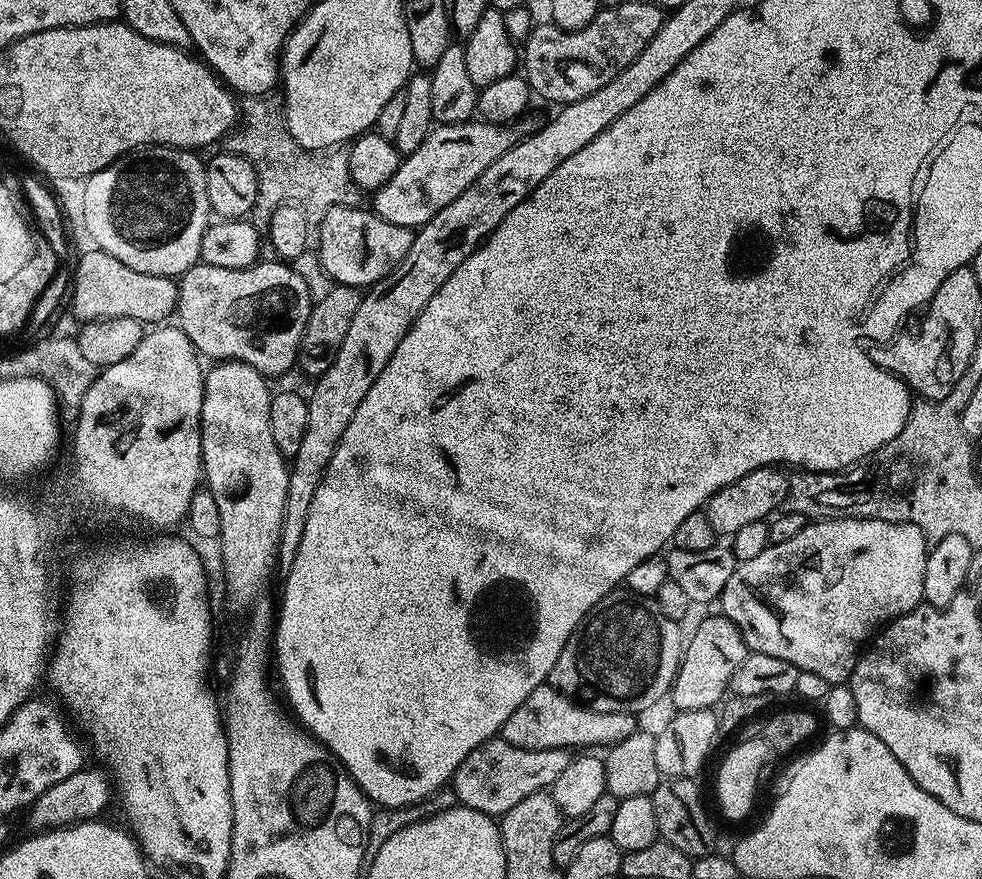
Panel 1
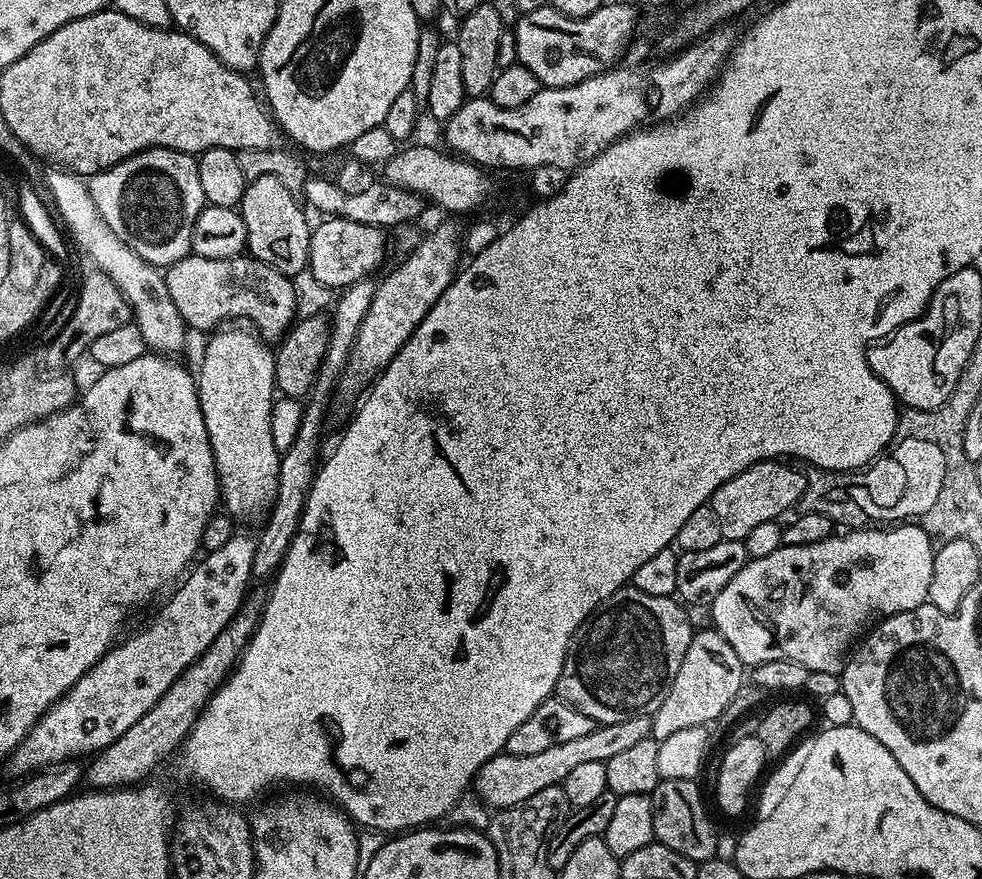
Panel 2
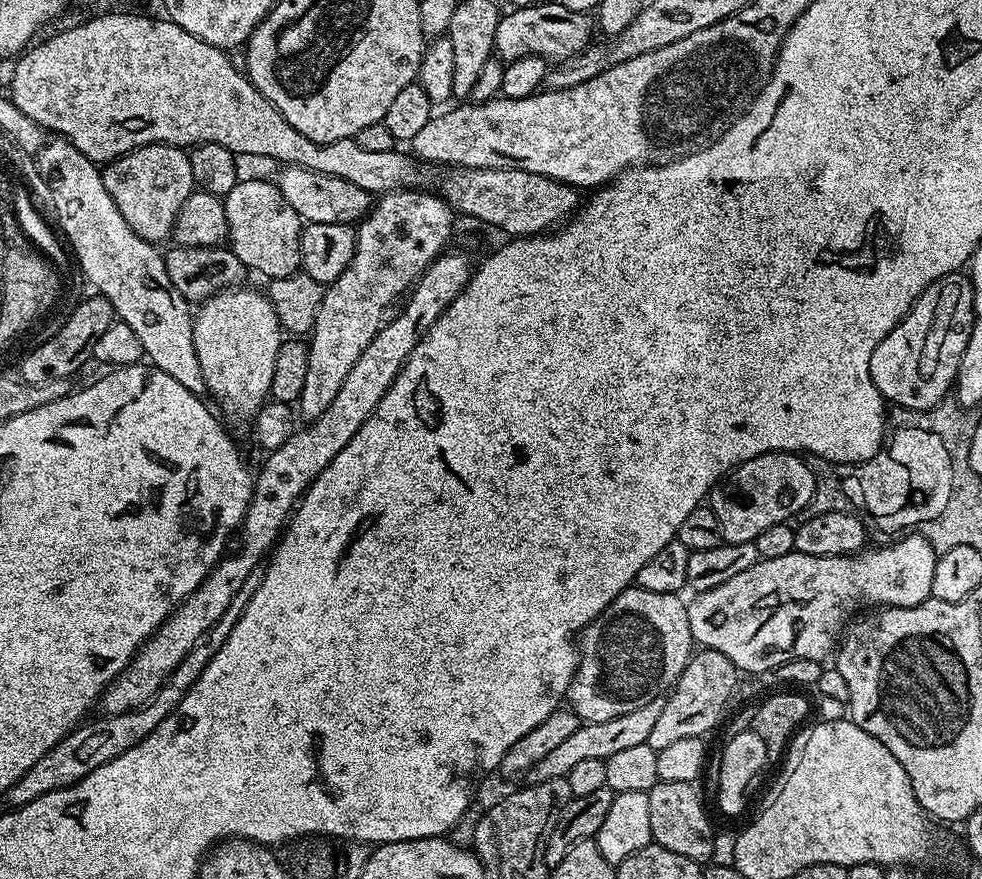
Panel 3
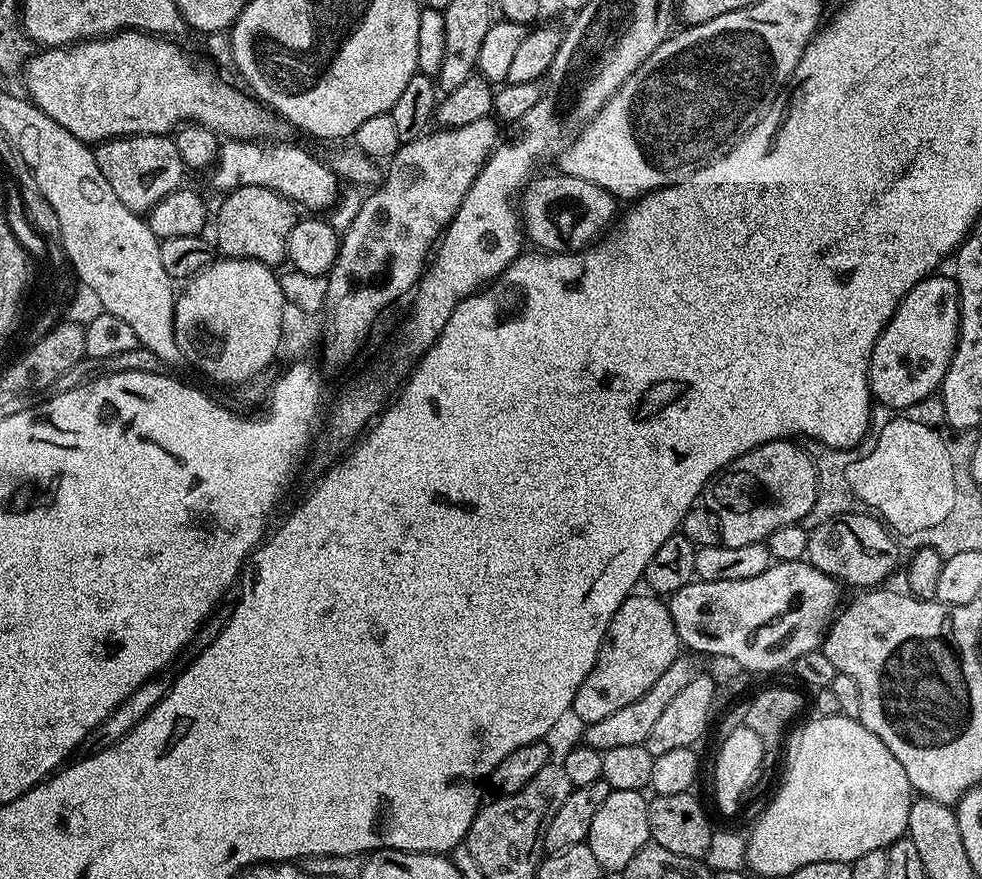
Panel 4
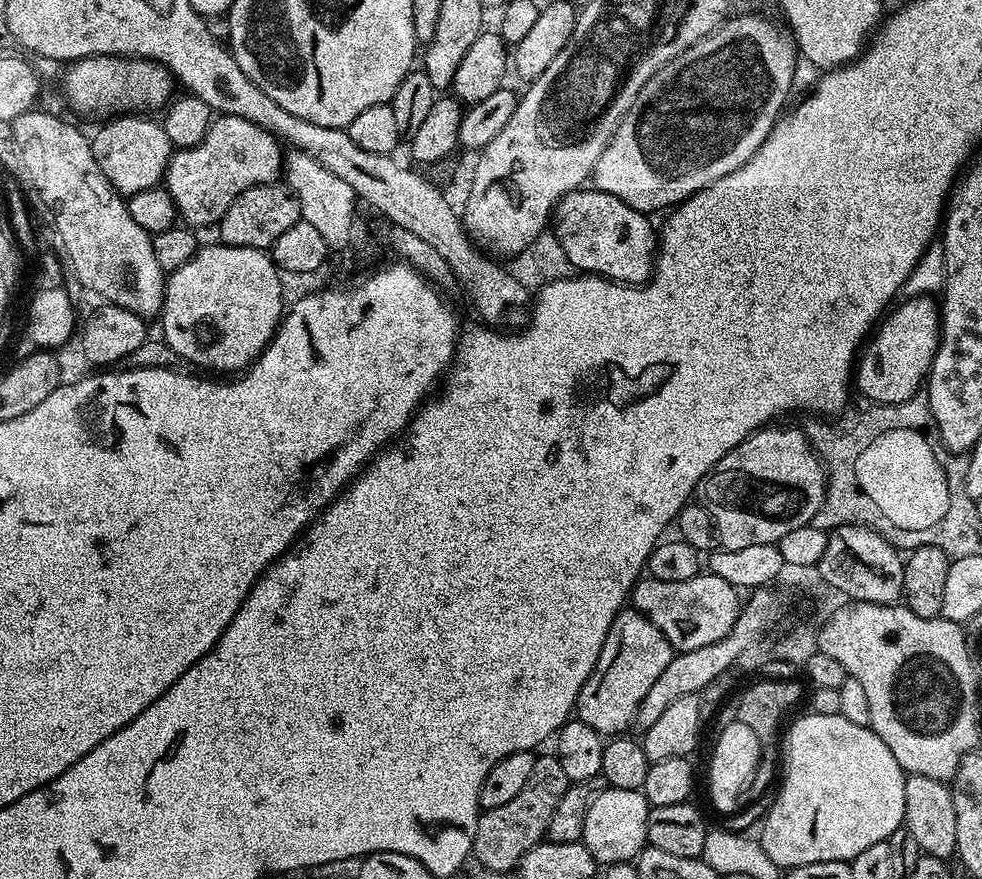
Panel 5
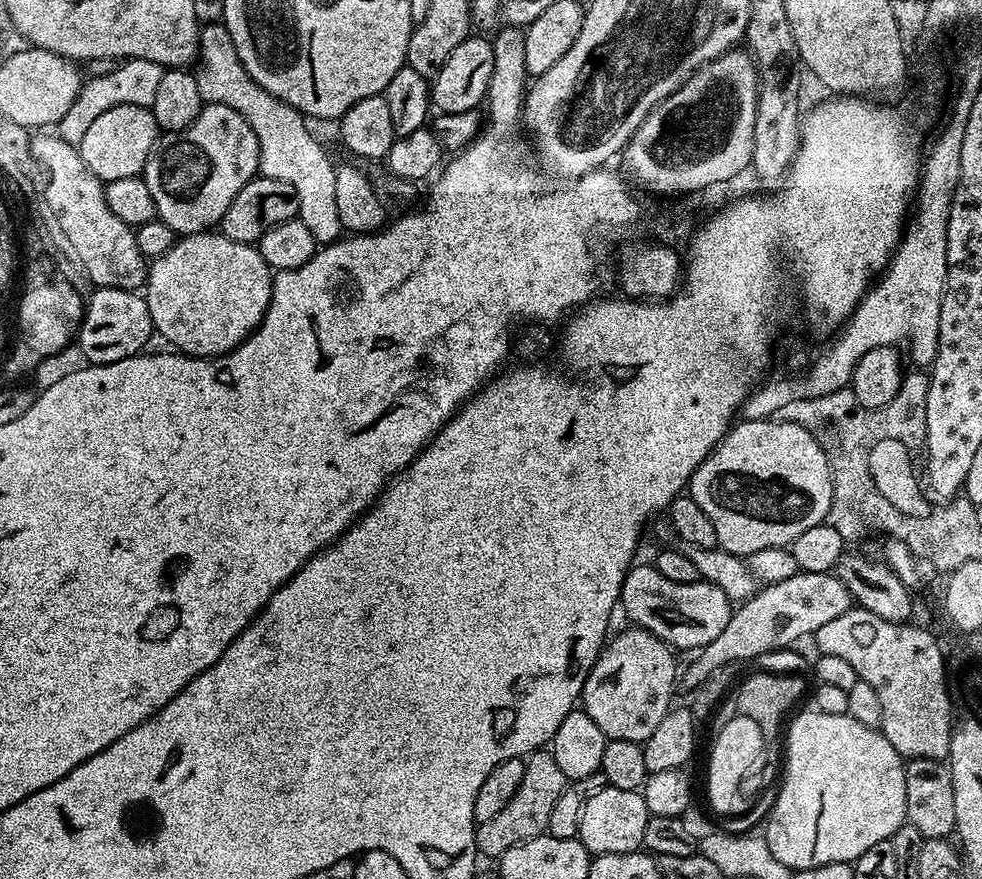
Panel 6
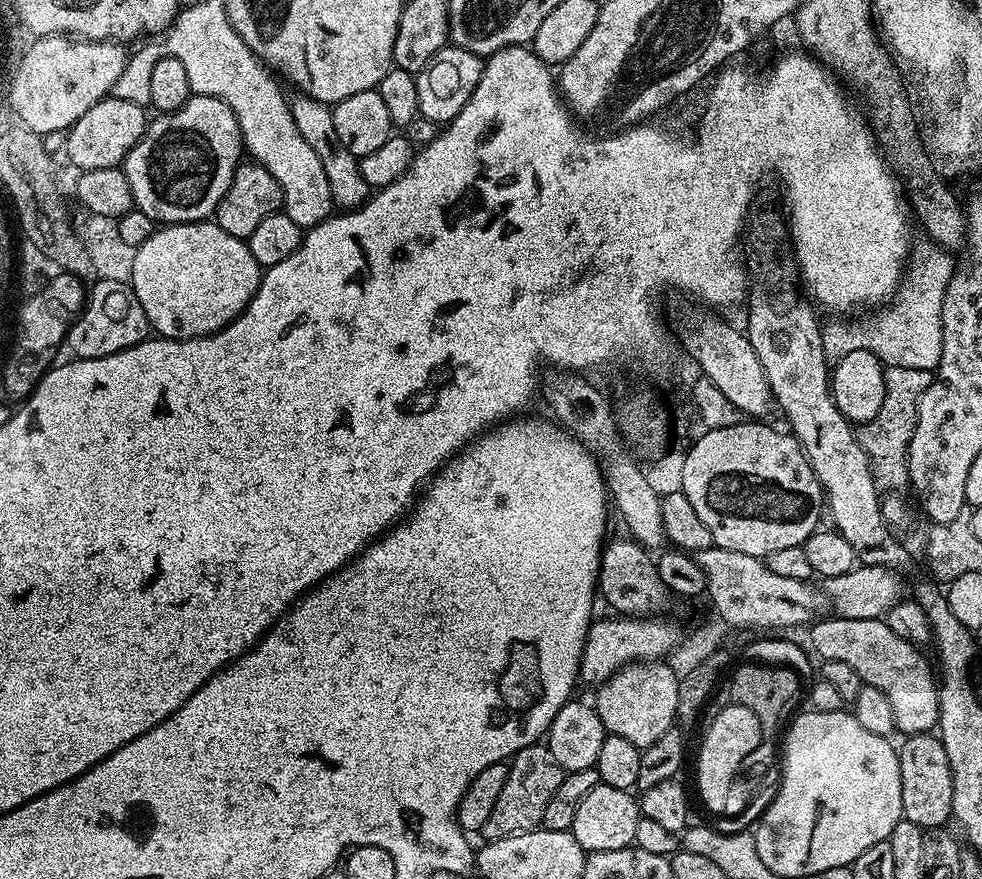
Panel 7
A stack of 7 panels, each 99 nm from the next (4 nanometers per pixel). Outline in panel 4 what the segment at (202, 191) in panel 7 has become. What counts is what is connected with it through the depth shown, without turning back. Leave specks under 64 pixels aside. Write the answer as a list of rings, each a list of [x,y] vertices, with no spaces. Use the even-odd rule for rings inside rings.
[[[225,139],[220,146],[220,152],[216,156],[216,163],[210,169],[212,184],[220,191],[220,194],[233,192],[235,188],[242,186],[266,186],[274,190],[279,196],[284,196],[301,209],[309,208],[309,213],[324,214],[332,208],[338,199],[338,177],[327,163],[324,164],[316,157],[311,156],[304,148],[296,144],[272,144],[276,142],[261,142],[258,140],[229,140]]]

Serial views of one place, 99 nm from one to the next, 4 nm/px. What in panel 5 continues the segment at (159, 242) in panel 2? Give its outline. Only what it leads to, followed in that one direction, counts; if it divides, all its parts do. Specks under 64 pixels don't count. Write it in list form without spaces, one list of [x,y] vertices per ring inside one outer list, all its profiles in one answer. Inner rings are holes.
[[[116,114],[105,119],[96,133],[91,133],[92,153],[98,170],[121,196],[127,198],[142,190],[157,187],[172,160],[173,146],[159,119],[147,120],[144,114]]]

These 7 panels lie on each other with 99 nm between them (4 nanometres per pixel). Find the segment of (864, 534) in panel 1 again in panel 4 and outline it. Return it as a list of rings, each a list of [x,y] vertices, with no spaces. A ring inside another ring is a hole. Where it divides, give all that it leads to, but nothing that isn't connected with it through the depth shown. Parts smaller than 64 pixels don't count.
[[[795,560],[773,562],[762,574],[734,582],[706,582],[697,578],[682,586],[682,590],[671,593],[666,603],[674,630],[678,630],[680,643],[689,653],[732,656],[733,662],[741,664],[748,672],[776,672],[779,668],[787,669],[802,654],[810,654],[823,645],[828,625],[838,608],[839,590],[831,576],[822,574],[813,564]]]

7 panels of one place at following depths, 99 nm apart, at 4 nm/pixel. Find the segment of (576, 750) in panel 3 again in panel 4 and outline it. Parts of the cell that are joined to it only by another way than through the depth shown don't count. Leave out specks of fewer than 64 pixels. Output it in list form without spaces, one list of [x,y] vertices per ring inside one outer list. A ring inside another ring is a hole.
[[[688,654],[677,656],[674,662],[670,662],[670,666],[666,666],[662,678],[658,678],[658,682],[654,682],[654,686],[650,686],[650,690],[646,690],[646,694],[638,698],[638,702],[630,702],[630,706],[614,710],[614,714],[610,714],[610,718],[602,718],[602,722],[587,725],[583,729],[583,743],[603,753],[606,750],[614,750],[614,746],[647,745],[650,729],[658,723],[658,718],[665,712],[666,706],[670,706],[672,699],[677,694],[682,694],[682,689],[698,675],[698,668],[691,659],[695,660]]]

